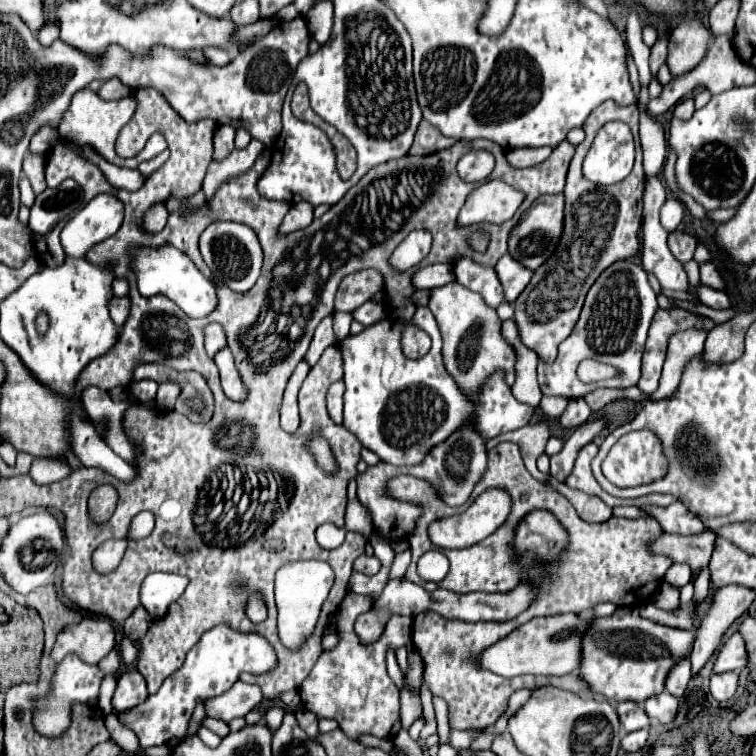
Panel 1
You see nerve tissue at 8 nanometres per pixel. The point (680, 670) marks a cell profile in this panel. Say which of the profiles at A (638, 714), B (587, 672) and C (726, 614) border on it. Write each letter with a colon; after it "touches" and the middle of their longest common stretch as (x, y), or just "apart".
A: apart
B: touches (671, 670)
C: touches (690, 666)

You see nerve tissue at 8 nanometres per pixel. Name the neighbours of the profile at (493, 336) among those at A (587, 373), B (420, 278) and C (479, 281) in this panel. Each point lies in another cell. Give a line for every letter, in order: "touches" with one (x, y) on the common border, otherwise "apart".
A: apart
B: touches (443, 284)
C: touches (476, 292)

